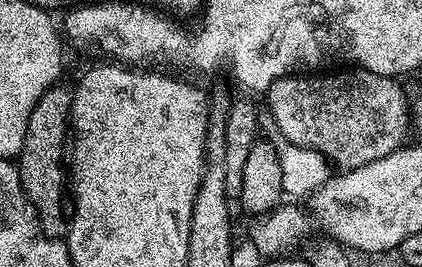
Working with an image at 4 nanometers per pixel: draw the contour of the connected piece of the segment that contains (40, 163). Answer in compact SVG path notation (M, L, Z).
M54 84L43 96L39 96L39 104L31 108L31 120L27 120L27 136L23 136L23 148L16 159L17 171L21 177L21 187L25 189L27 200L35 208L37 218L41 222L41 230L48 238L61 238L66 233L66 219L61 219L61 201L67 198L67 146L65 137L70 137L71 123L69 113L73 103L73 91L67 85Z

